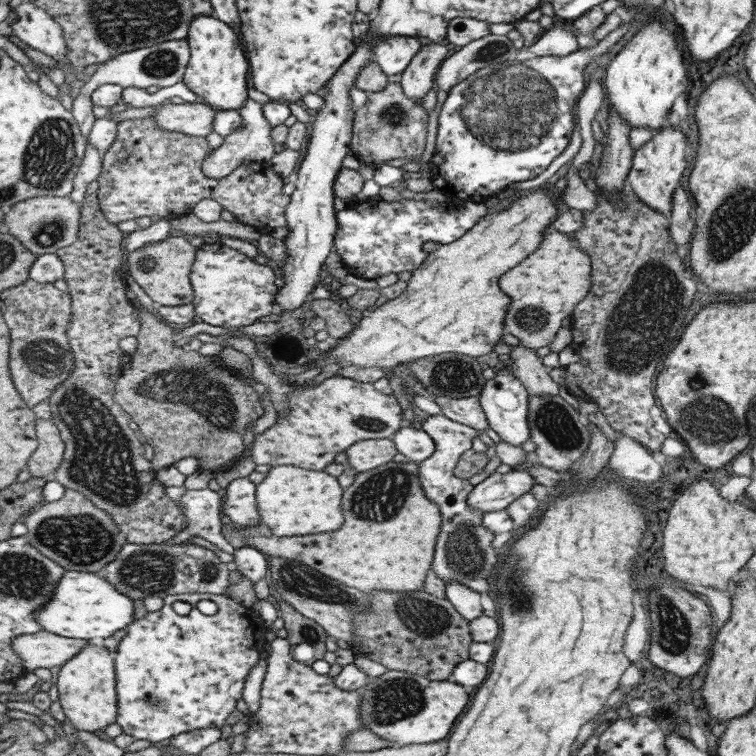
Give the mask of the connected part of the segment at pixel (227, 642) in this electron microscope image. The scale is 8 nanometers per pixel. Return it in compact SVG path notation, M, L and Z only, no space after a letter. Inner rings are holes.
M192 592L191 594L176 594L165 596L162 602L162 607L155 612L148 612L143 617L131 621L124 629L125 634L119 640L117 648L113 652L112 661L114 662L114 680L115 691L117 694L117 720L115 723L121 727L121 731L126 735L132 736L134 740L148 740L152 744L163 744L168 738L181 734L182 732L197 731L207 728L224 729L225 719L235 709L237 700L241 700L241 689L248 672L252 670L253 666L258 663L260 653L265 646L264 633L268 626L263 623L252 608L243 606L238 602L232 601L225 595L215 595L209 592ZM208 599L213 601L217 610L212 615L205 615L197 611L195 604L199 600ZM175 600L187 602L191 605L188 614L179 615L171 609L171 604Z

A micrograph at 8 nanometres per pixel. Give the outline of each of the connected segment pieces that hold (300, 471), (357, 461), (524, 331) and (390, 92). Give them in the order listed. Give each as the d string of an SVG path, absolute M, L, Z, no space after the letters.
M279 465L264 473L263 481L255 486L254 499L260 520L271 535L290 537L337 530L343 522L341 495L336 477L323 470Z
M389 438L357 441L350 444L343 453L347 466L360 473L391 461L397 451L393 441Z
M549 229L541 236L535 252L499 276L497 285L510 300L503 315L504 331L517 338L523 348L537 350L554 340L561 320L570 316L577 301L583 300L591 286L591 264L569 235Z
M387 83L379 92L366 95L367 100L353 113L350 152L359 162L373 167L395 158L419 162L427 132L427 113L421 101L407 98L399 83Z

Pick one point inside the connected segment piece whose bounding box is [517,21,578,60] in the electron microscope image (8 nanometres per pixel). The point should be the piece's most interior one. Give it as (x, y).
(556, 41)

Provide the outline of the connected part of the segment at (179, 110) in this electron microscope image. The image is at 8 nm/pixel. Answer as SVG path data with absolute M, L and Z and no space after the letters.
M165 103L157 105L157 110L151 115L159 128L165 129L166 131L177 131L182 132L186 135L205 137L209 132L212 131L212 122L215 110L212 106L206 105L205 103L181 103L172 104Z

